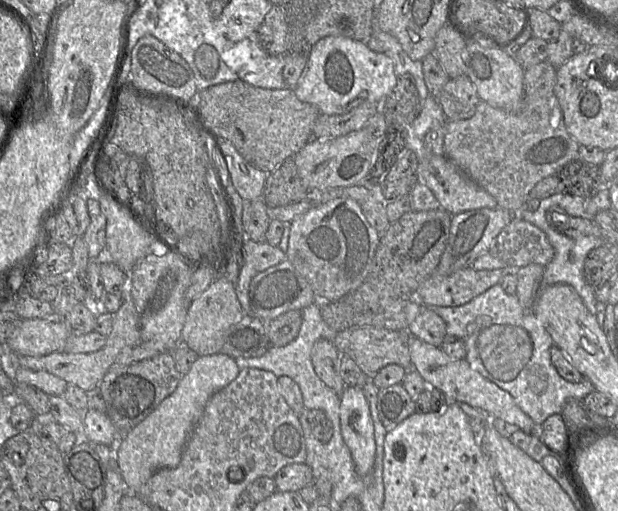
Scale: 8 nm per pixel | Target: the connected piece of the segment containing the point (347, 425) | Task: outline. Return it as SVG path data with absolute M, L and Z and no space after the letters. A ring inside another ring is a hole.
M346 387L340 394L340 427L342 438L351 452L355 471L360 477L368 475L375 460L374 426L362 387Z

